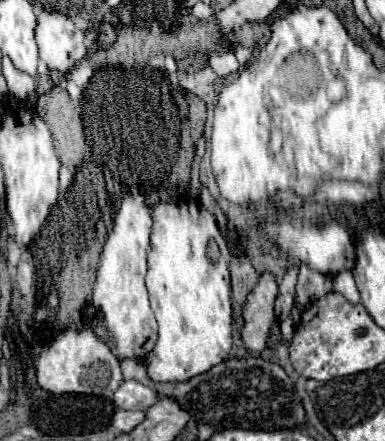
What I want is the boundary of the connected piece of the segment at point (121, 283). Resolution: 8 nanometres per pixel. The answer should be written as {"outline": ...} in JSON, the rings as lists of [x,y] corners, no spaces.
{"outline":[[[127,193],[117,211],[113,231],[101,251],[97,265],[97,279],[93,285],[93,305],[103,315],[105,327],[113,335],[115,355],[119,359],[135,357],[143,359],[155,347],[157,341],[157,321],[149,307],[149,293],[145,287],[147,275],[147,255],[153,231],[153,207],[145,201],[143,193]]]}

